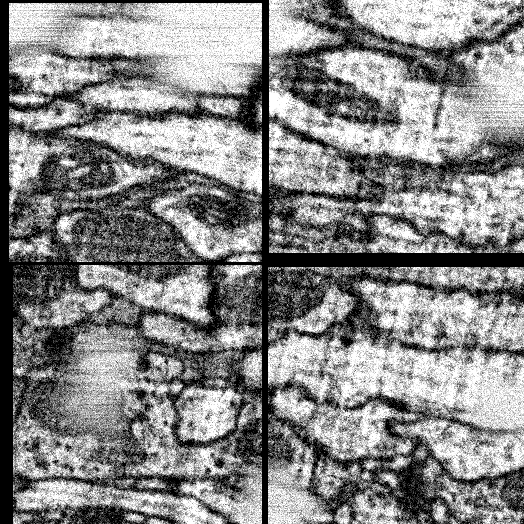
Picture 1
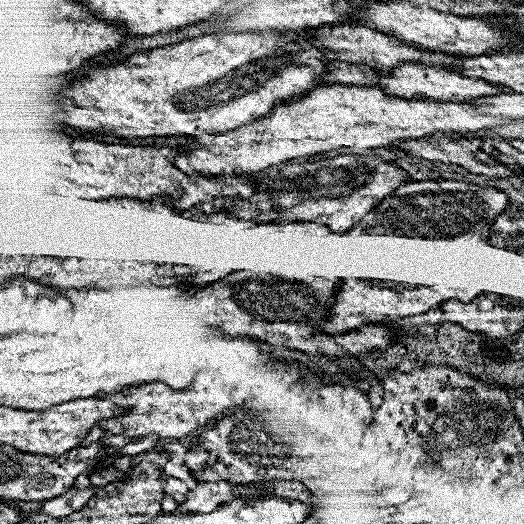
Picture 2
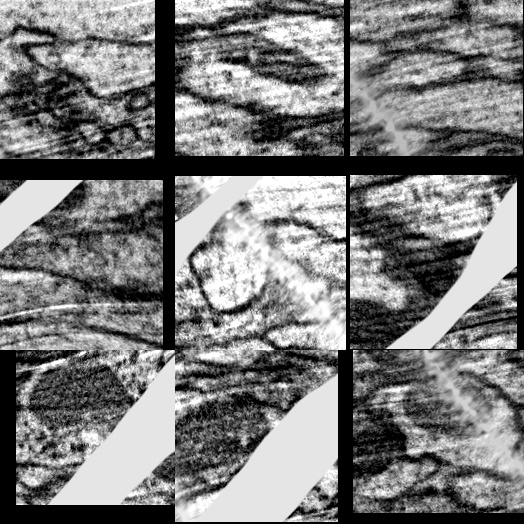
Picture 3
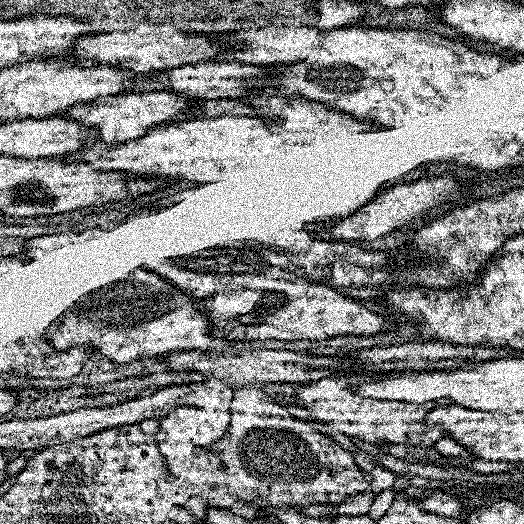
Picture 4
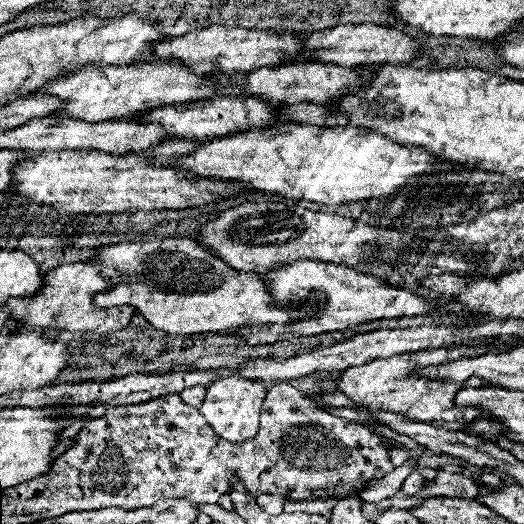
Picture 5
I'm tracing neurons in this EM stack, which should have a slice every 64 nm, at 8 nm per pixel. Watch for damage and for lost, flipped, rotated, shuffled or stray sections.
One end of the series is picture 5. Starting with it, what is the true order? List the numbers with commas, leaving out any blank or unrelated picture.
5, 4, 2, 1, 3

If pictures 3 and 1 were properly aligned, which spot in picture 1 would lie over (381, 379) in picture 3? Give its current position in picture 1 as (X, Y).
(50, 204)

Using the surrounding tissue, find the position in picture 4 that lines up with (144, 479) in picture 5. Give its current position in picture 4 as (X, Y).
(101, 511)

